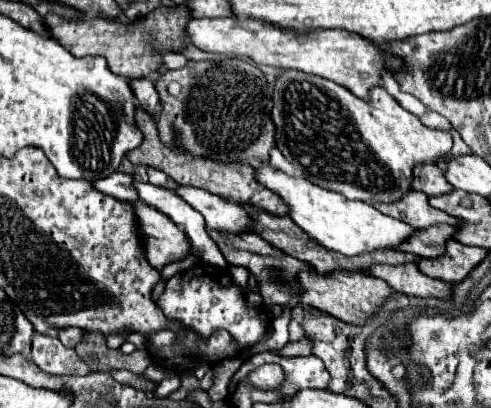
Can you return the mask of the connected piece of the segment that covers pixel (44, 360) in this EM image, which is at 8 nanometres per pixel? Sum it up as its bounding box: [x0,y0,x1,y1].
[32,335,90,375]

